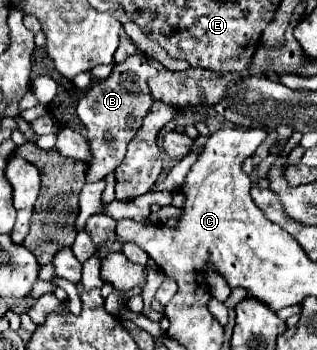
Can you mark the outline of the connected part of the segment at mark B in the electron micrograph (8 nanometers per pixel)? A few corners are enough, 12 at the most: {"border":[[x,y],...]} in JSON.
{"border":[[145,53],[113,65],[79,101],[93,161],[87,181],[123,161],[153,97]]}

